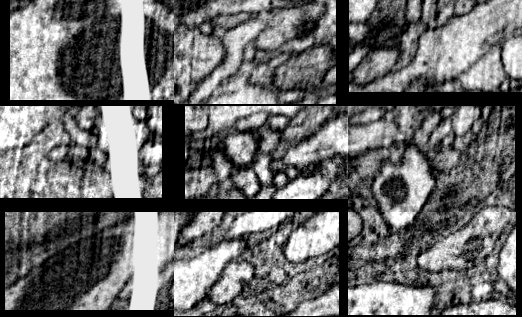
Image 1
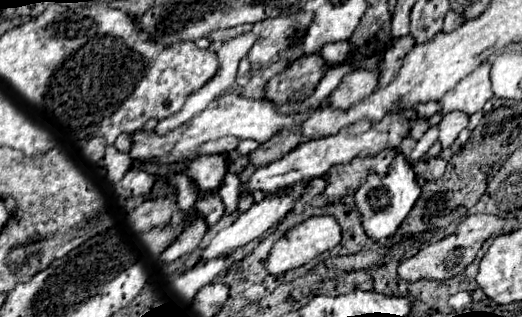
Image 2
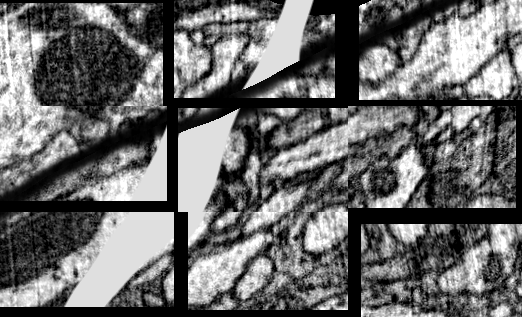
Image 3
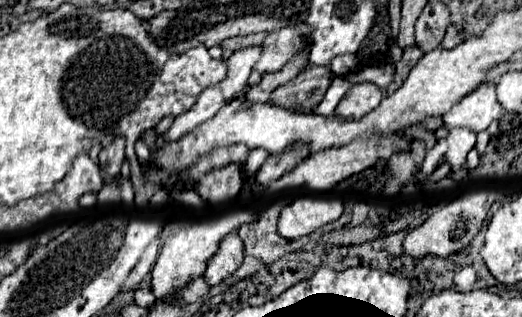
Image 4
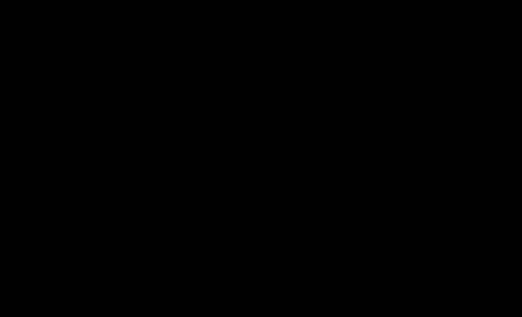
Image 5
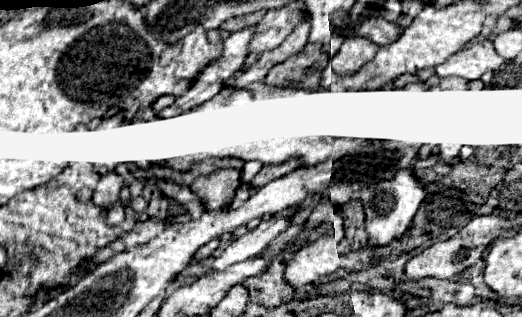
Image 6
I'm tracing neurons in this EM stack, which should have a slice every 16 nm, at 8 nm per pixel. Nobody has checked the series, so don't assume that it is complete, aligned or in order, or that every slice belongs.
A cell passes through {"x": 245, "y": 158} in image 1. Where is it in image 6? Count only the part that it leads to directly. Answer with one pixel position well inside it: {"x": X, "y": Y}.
{"x": 216, "y": 191}

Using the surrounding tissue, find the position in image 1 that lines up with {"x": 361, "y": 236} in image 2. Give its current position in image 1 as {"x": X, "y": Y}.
{"x": 381, "y": 227}

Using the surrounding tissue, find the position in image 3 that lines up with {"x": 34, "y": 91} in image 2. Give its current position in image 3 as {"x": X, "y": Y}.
{"x": 28, "y": 77}

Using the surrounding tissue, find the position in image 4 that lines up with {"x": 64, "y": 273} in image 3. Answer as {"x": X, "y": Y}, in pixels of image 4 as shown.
{"x": 89, "y": 301}

